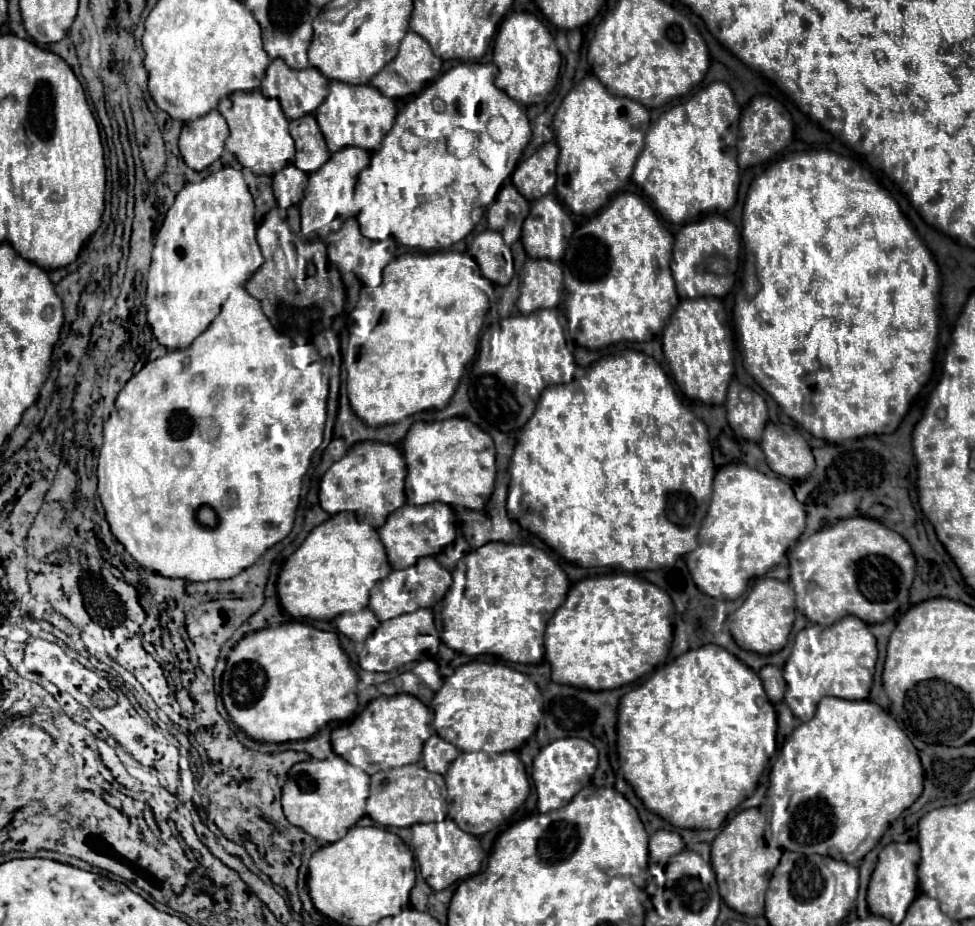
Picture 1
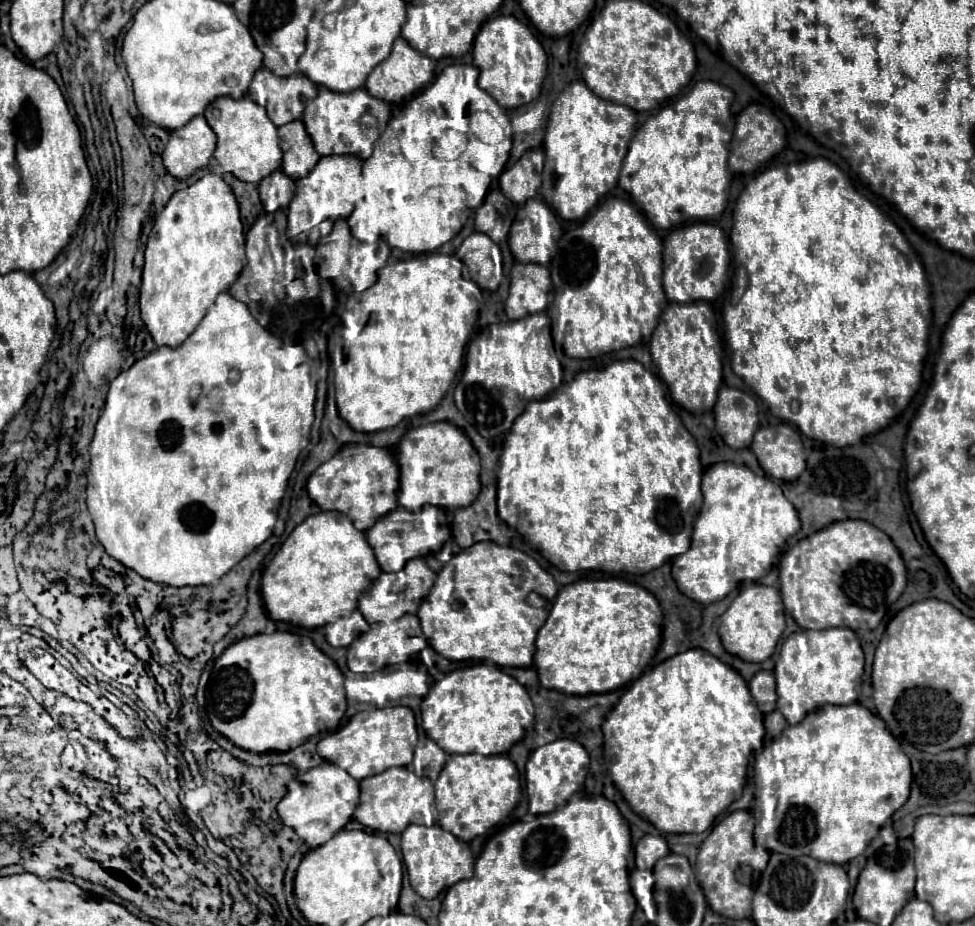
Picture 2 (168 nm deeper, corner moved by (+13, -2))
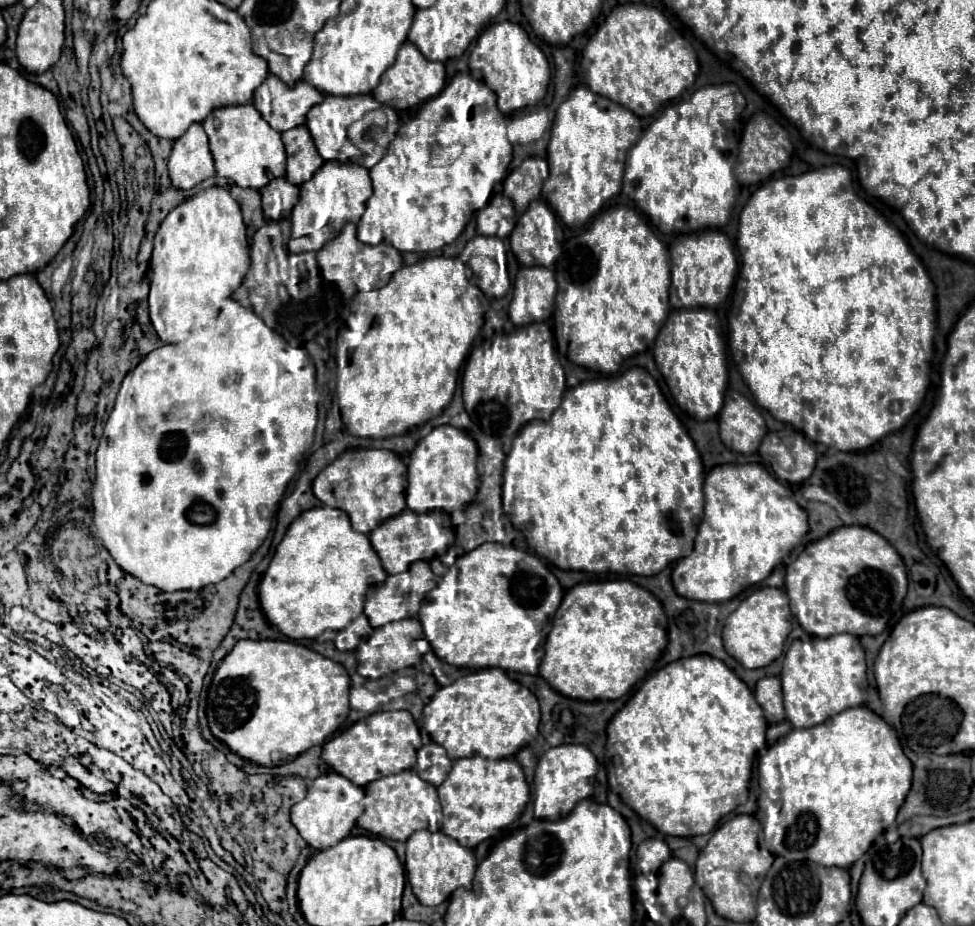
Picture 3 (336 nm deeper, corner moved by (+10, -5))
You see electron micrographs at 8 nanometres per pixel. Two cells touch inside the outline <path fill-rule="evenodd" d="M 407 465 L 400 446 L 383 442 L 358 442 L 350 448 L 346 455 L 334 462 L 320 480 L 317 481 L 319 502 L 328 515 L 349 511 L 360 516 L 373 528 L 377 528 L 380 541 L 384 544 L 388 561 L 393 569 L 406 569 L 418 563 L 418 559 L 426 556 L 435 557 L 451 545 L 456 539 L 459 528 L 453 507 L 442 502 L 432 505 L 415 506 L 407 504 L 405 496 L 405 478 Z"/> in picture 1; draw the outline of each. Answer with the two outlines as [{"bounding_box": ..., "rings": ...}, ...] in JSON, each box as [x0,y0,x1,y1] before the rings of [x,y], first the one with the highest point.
[{"bounding_box":[317,441,407,529],"rings":[[[376,441],[358,442],[317,481],[319,502],[328,515],[353,512],[379,529],[393,510],[407,503],[406,476],[407,465],[400,446]]]},{"bounding_box":[377,502,459,568],"rings":[[[442,502],[422,506],[406,503],[400,509],[393,510],[385,524],[377,529],[391,568],[410,568],[418,563],[419,558],[435,557],[446,546],[451,545],[459,533],[455,515],[454,508]]]}]

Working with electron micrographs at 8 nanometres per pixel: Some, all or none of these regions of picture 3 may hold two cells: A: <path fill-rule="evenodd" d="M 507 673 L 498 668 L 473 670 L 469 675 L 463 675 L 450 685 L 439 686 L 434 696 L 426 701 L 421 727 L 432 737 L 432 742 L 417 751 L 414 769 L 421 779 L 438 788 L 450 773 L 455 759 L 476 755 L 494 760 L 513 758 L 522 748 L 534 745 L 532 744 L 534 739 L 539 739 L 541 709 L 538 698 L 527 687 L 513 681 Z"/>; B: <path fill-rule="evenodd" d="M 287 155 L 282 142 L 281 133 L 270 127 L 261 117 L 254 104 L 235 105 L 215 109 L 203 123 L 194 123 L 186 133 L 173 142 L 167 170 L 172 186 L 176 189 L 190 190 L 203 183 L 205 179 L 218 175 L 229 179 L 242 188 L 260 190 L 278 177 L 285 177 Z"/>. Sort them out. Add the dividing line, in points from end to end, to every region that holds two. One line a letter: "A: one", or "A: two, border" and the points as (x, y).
A: two, border (432, 742), (439, 744), (446, 751), (452, 762)
B: two, border (201, 123), (208, 140), (216, 174)

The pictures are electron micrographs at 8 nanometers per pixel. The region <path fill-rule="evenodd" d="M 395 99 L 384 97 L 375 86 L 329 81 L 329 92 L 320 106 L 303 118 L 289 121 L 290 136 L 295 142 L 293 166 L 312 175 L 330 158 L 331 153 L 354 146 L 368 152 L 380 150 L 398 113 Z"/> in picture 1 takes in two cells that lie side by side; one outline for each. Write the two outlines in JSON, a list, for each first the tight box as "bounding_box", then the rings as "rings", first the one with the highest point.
[{"bounding_box":[313,80,398,153],"rings":[[[336,80],[329,81],[329,92],[313,112],[318,127],[331,153],[354,146],[368,152],[380,150],[388,131],[392,129],[398,113],[395,99],[384,97],[375,86],[353,85]]]},{"bounding_box":[289,115,330,175],"rings":[[[313,115],[289,121],[290,136],[295,142],[293,166],[312,175],[330,158],[327,142]]]}]

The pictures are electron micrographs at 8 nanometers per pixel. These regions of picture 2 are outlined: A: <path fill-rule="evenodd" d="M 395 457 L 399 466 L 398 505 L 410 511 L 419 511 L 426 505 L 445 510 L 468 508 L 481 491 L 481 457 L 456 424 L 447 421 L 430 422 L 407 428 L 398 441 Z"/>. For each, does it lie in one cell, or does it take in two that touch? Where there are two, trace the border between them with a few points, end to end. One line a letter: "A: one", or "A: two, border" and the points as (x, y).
A: one

